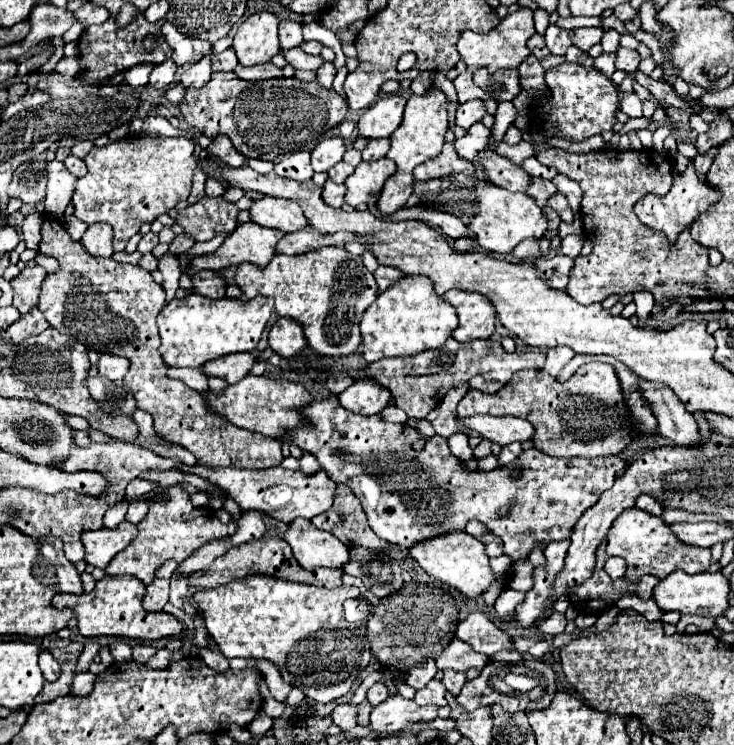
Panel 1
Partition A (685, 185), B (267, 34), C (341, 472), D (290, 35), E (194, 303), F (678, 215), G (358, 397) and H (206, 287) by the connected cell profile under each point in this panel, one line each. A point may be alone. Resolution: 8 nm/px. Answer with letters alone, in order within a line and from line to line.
A F
B
C
D
E
G
H

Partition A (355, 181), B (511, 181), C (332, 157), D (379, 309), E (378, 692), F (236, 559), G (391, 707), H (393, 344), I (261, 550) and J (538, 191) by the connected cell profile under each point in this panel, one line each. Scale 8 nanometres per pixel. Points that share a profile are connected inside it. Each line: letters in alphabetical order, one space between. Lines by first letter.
A
B
C
D H
E
F I
G
J

